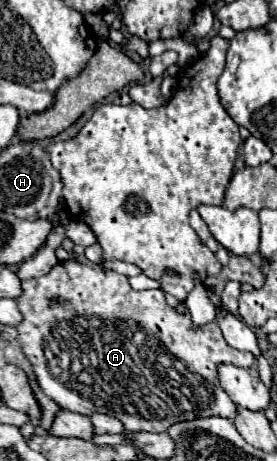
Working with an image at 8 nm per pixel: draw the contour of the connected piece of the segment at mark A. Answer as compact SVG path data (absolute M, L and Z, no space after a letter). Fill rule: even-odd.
M66 260L66 262L58 262L48 274L40 276L40 278L30 278L22 282L22 290L24 294L18 298L18 308L24 314L24 320L16 326L18 330L18 338L22 344L24 354L28 356L28 360L32 362L36 380L40 384L40 388L64 410L72 410L84 416L92 416L92 414L108 414L116 420L120 420L126 428L126 432L166 432L168 426L174 426L176 422L184 422L184 420L192 420L192 418L210 418L210 416L220 416L220 418L228 418L234 420L236 418L236 404L228 398L228 394L222 390L220 380L218 380L218 366L224 362L232 362L234 366L240 368L250 368L254 362L254 356L250 352L240 352L234 350L226 344L220 328L216 326L216 322L210 322L198 330L190 330L190 316L184 314L176 314L176 310L172 306L168 306L164 292L160 289L153 290L132 290L130 284L124 284L124 276L112 270L96 270L88 264L80 264L74 260ZM52 296L62 296L68 306L66 308L50 308L50 298Z

